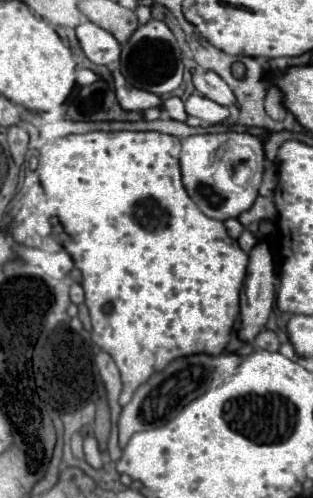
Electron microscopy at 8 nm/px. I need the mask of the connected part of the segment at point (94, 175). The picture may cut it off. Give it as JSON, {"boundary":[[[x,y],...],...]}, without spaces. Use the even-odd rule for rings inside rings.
{"boundary":[[[90,131],[84,135],[66,135],[66,137],[56,139],[38,159],[36,173],[38,173],[40,185],[46,193],[52,233],[54,233],[56,241],[72,255],[74,267],[80,269],[80,273],[82,273],[82,287],[84,287],[84,297],[86,297],[84,303],[86,303],[86,307],[90,311],[90,319],[92,319],[90,337],[118,365],[122,385],[124,385],[122,393],[120,393],[122,407],[132,399],[132,393],[136,391],[136,387],[140,387],[156,371],[164,371],[164,367],[168,367],[168,363],[172,363],[172,359],[178,359],[184,355],[198,355],[198,353],[220,355],[232,337],[232,327],[238,317],[238,295],[240,295],[240,287],[242,287],[242,281],[246,275],[248,255],[238,247],[238,241],[228,235],[222,221],[206,217],[196,207],[196,203],[188,197],[188,193],[184,191],[178,157],[180,157],[180,139],[172,137],[172,135],[164,135],[158,131],[114,131],[114,133]],[[106,305],[112,305],[112,309],[108,313],[104,311]]]}

